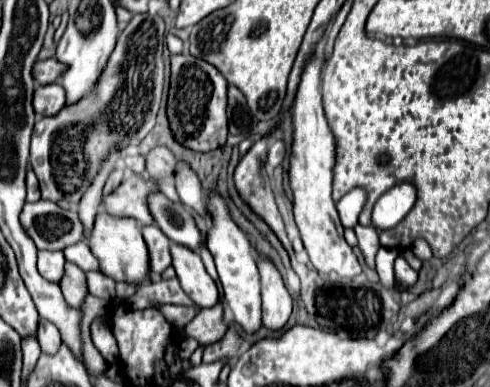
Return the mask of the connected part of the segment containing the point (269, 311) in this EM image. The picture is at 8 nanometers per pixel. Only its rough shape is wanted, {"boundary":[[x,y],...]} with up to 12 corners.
{"boundary":[[257,257],[263,285],[263,325],[281,331],[291,295],[275,265]]}

